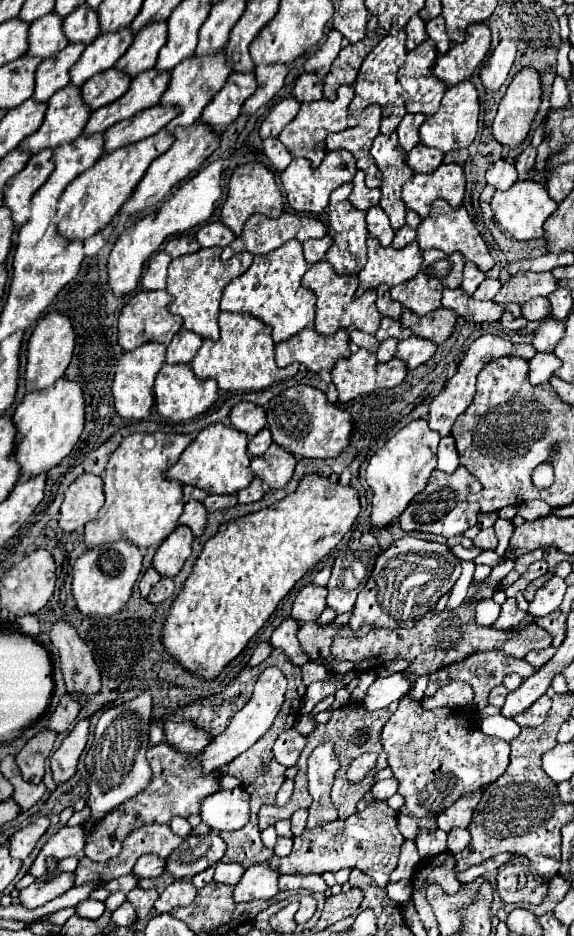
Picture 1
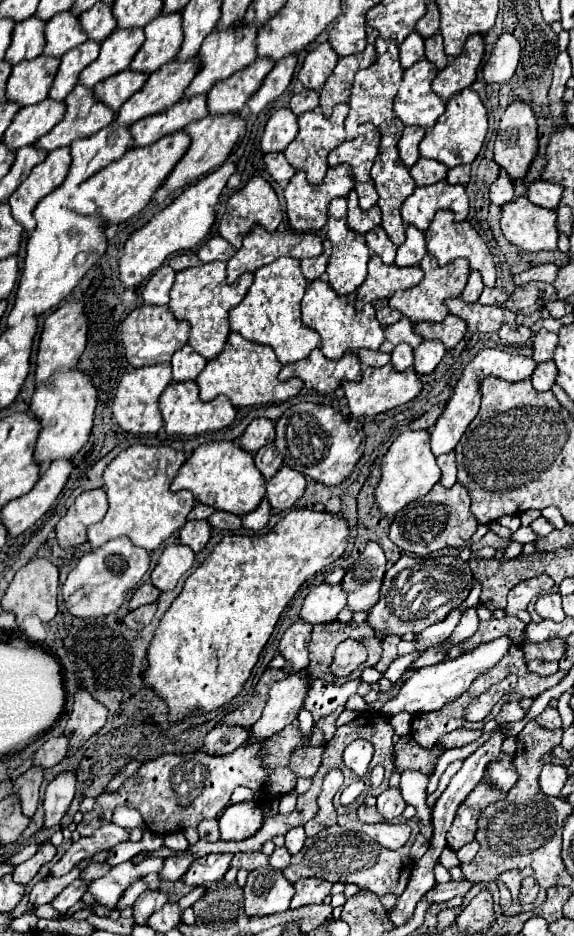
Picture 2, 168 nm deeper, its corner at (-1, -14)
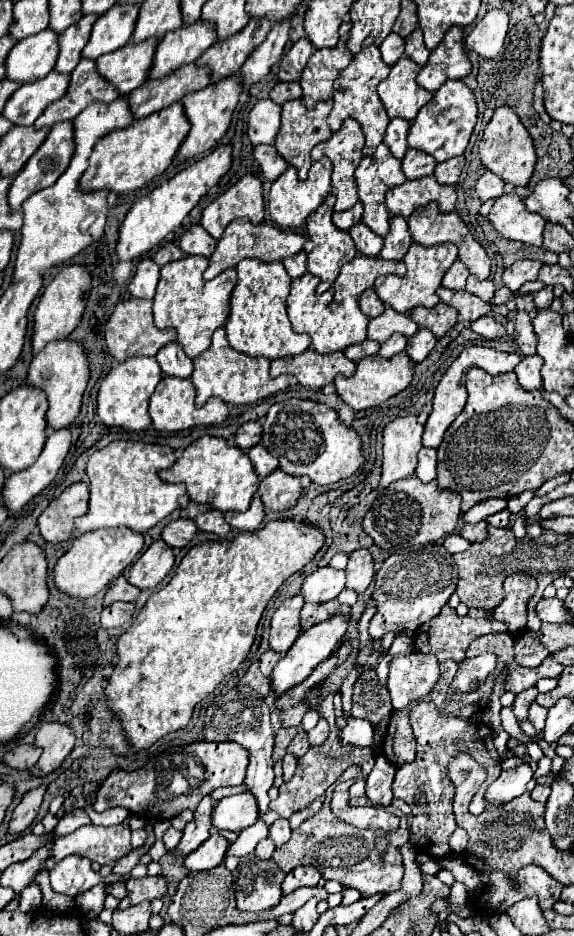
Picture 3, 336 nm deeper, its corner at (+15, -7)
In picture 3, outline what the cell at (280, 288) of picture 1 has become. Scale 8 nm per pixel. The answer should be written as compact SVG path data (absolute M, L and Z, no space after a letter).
M244 259L236 265L238 283L232 293L232 311L226 323L226 333L230 347L252 355L252 357L266 357L266 359L280 359L288 355L300 355L310 347L308 335L298 335L292 331L288 315L286 315L286 299L290 291L290 275L286 273L280 261L262 263L256 259Z

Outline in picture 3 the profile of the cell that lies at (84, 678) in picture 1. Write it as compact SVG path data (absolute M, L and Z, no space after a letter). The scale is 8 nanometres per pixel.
M44 723L36 735L34 745L42 749L40 761L30 769L34 777L46 777L56 771L74 747L74 733L68 725L62 723Z

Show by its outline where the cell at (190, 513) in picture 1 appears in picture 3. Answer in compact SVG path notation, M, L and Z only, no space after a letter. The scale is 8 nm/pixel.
M176 519L172 523L168 523L162 531L162 539L172 547L172 549L182 549L186 547L194 535L198 533L194 521L190 519Z

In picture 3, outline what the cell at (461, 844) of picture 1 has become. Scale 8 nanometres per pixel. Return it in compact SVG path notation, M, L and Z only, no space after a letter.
M456 829L450 837L450 847L456 855L462 855L464 849L466 849L466 843L468 843L468 833L464 829Z

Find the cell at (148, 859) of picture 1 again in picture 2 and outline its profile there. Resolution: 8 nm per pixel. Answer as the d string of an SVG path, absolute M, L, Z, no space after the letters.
M170 856L164 860L162 870L158 872L158 878L162 882L176 882L182 878L182 874L188 870L188 866L192 864L192 856Z

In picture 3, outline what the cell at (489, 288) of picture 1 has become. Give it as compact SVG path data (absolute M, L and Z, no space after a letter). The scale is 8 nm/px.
M470 275L470 277L468 277L466 291L472 293L472 295L476 295L476 297L480 297L482 301L492 301L496 287L494 287L494 281L492 281L492 279L480 281L480 279L476 279L474 275Z

